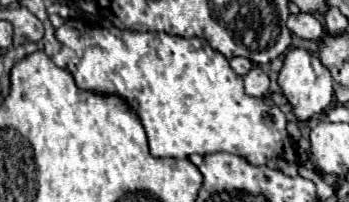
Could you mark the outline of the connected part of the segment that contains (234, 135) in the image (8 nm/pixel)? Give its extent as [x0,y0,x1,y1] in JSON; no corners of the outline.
[55,18,299,176]

